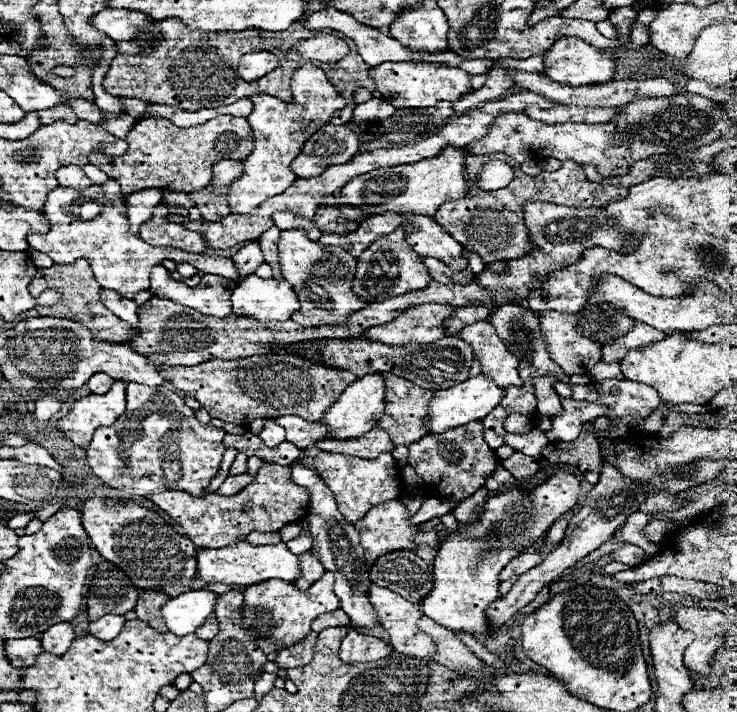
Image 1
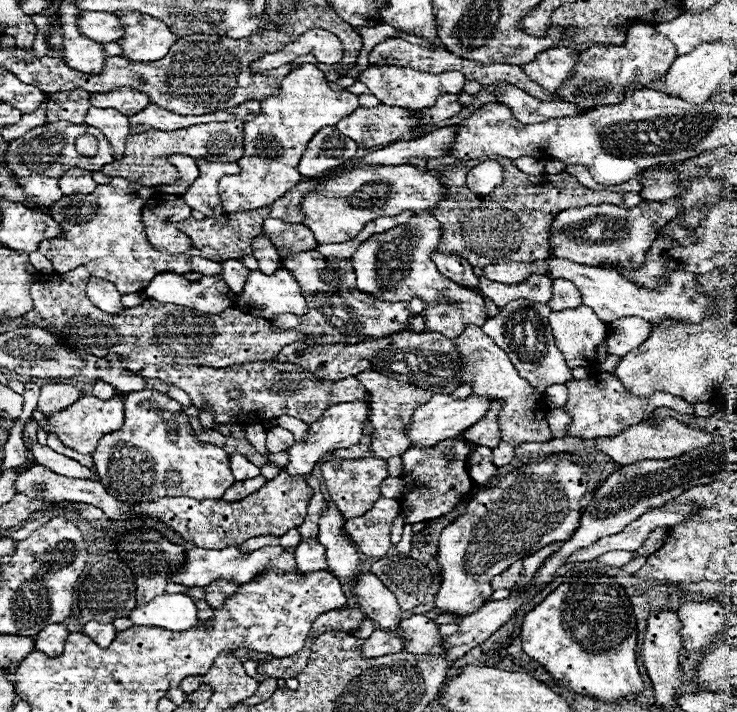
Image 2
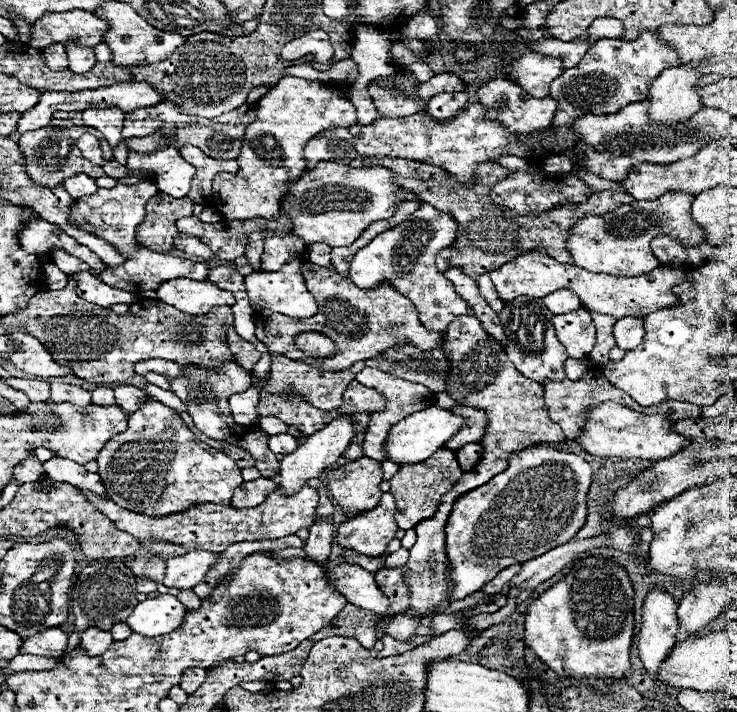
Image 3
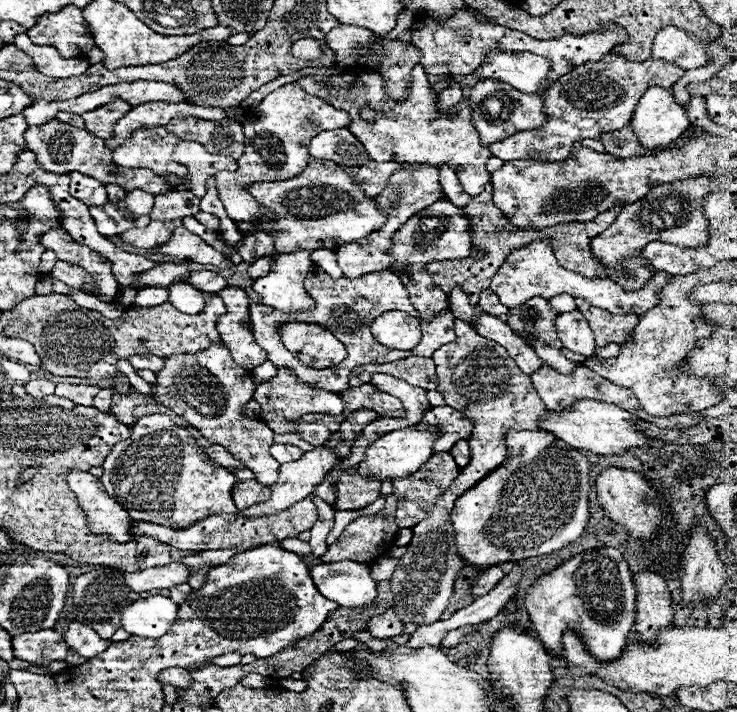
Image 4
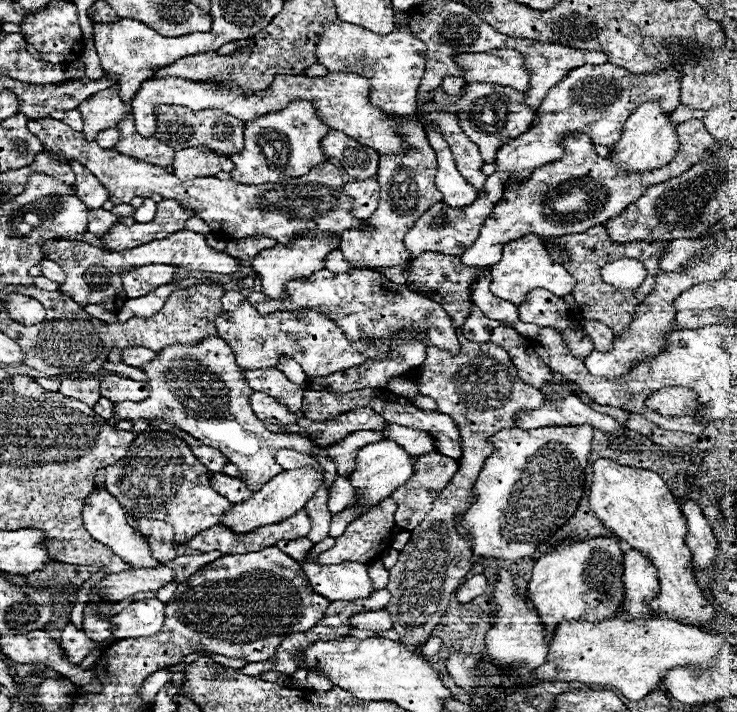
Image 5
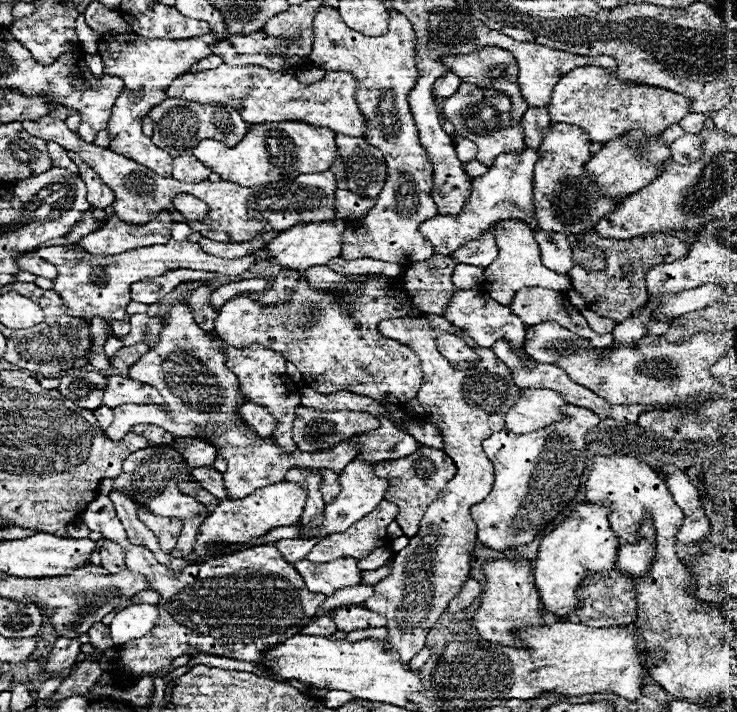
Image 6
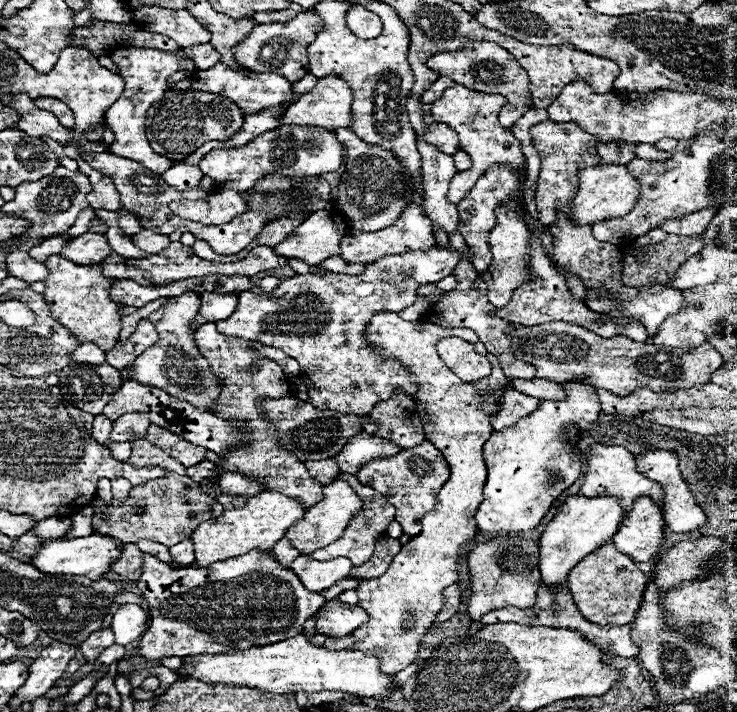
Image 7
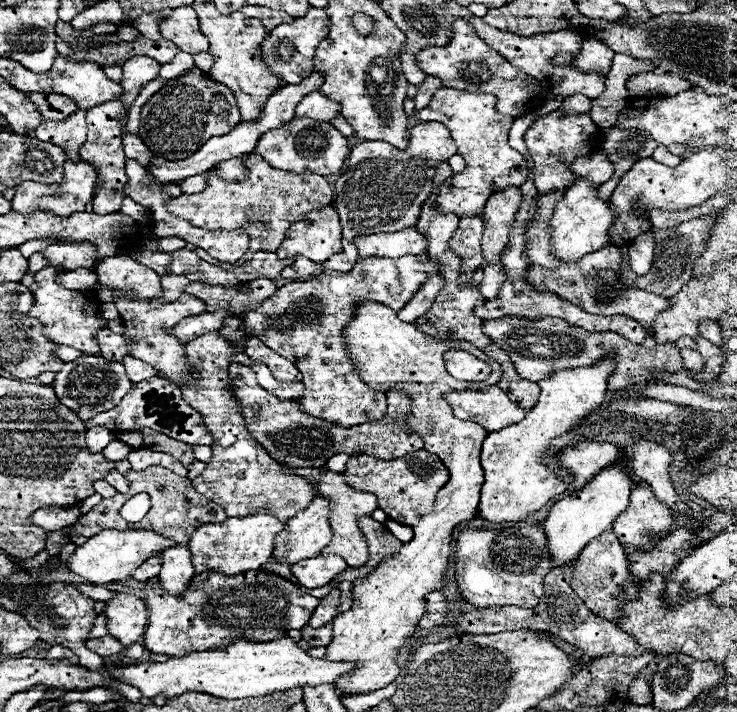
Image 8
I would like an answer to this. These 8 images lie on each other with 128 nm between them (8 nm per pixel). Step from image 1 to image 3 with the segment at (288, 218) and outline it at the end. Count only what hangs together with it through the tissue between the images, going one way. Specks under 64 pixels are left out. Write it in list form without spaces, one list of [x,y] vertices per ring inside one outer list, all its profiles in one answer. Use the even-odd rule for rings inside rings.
[[[262,230],[264,236],[264,254],[262,254],[262,272],[276,272],[284,264],[290,262],[290,258],[304,256],[306,244],[300,236],[286,232],[272,232],[272,230]]]

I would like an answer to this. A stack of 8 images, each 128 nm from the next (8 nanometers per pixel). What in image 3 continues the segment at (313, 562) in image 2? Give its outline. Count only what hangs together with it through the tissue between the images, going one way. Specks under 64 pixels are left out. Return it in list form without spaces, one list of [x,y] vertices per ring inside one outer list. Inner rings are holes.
[[[320,520],[316,522],[312,528],[310,528],[310,536],[306,540],[306,546],[304,546],[304,552],[306,552],[306,558],[312,560],[312,562],[328,562],[328,556],[330,556],[330,550],[332,550],[332,534],[334,534],[334,526],[332,526],[332,520]]]

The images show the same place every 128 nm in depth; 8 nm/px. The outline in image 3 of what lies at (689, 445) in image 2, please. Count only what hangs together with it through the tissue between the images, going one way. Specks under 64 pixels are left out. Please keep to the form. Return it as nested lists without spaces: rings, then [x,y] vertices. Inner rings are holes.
[[[604,402],[592,406],[588,412],[588,424],[580,438],[576,438],[580,446],[600,458],[616,456],[616,458],[640,458],[640,460],[664,460],[690,444],[690,436],[682,436],[672,430],[672,420],[660,414],[644,416],[630,408],[624,408],[616,402]]]

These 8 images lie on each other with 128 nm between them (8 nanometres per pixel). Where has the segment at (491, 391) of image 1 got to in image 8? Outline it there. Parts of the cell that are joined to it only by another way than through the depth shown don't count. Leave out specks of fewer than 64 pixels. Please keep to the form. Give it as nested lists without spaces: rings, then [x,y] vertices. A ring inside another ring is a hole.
[[[316,496],[312,504],[290,518],[276,538],[274,558],[278,562],[296,564],[304,558],[318,556],[332,542],[330,498]]]

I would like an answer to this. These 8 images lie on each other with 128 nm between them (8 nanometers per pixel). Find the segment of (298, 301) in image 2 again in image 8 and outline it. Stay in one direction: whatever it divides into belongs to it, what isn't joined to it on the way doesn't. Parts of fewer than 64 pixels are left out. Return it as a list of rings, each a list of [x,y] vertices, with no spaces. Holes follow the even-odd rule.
[[[332,204],[294,222],[284,242],[276,250],[280,258],[300,254],[312,262],[324,262],[338,252],[342,252],[342,228]]]

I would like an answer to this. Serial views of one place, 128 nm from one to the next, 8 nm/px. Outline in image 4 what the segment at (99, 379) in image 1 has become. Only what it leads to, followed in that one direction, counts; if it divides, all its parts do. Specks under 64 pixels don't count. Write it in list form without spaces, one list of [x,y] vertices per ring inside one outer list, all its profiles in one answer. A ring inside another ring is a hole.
[[[102,388],[96,396],[94,396],[94,408],[108,412],[110,410],[110,402],[112,402],[112,388]]]

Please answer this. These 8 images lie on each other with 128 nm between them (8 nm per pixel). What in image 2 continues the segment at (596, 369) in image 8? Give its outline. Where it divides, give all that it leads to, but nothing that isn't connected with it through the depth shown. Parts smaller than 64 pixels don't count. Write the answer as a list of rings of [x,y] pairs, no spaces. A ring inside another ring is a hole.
[[[546,458],[520,466],[510,474],[502,476],[496,482],[496,486],[484,488],[478,494],[474,494],[466,506],[466,512],[458,516],[450,526],[446,526],[440,534],[438,564],[442,566],[442,582],[434,600],[434,608],[442,610],[442,614],[456,614],[458,618],[474,614],[484,602],[490,600],[490,582],[496,574],[502,574],[512,562],[538,552],[546,544],[564,542],[572,536],[572,530],[576,530],[580,522],[578,502],[586,494],[586,488],[588,478],[586,470],[580,464],[574,464],[570,460]]]

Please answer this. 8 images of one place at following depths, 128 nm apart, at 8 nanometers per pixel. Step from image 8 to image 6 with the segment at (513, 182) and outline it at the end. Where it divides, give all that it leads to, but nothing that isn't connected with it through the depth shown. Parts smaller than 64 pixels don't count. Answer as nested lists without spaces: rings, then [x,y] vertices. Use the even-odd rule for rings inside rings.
[[[462,82],[460,90],[444,100],[442,112],[448,122],[454,124],[456,132],[468,140],[472,140],[478,146],[476,160],[480,160],[484,166],[492,166],[496,156],[512,150],[524,150],[524,130],[520,122],[508,122],[506,126],[506,116],[510,114],[512,102],[508,96],[504,96],[500,90],[492,88],[478,88],[470,82]]]

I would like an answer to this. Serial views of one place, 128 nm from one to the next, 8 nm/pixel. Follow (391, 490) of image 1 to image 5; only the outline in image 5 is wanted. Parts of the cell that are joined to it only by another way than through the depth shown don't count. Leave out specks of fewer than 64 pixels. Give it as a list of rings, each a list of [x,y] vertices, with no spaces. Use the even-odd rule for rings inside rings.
[[[338,476],[338,478],[334,480],[332,490],[330,490],[328,510],[330,510],[332,514],[338,514],[338,512],[342,512],[344,508],[356,504],[358,498],[360,498],[360,494],[358,494],[356,488],[350,484],[350,480],[344,478],[344,476]]]

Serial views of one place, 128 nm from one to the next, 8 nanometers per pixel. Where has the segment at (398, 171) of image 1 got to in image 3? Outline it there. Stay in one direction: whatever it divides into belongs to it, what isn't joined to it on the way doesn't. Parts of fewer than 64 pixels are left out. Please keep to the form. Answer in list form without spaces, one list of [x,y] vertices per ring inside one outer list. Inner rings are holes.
[[[320,162],[316,170],[306,170],[300,180],[292,182],[282,206],[292,218],[292,232],[300,234],[304,242],[322,242],[336,248],[350,246],[372,222],[390,218],[396,212],[396,204],[416,198],[416,192],[400,186],[394,172],[384,166],[352,168],[336,162]]]

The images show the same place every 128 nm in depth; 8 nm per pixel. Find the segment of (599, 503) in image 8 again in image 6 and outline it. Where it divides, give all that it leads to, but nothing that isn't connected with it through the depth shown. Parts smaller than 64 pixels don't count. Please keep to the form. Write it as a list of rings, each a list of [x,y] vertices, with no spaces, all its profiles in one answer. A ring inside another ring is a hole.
[[[592,502],[576,504],[574,512],[548,536],[542,538],[538,558],[534,560],[534,584],[546,612],[558,618],[570,616],[580,608],[578,588],[582,580],[592,574],[608,576],[616,568],[620,544],[608,522],[610,510],[610,506],[600,506]]]

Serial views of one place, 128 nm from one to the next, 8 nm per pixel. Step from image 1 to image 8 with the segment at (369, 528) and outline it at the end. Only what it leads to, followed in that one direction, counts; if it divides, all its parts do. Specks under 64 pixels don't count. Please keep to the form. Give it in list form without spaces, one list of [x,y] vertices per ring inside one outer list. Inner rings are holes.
[[[294,468],[290,470],[294,474],[300,474],[304,478],[308,478],[316,488],[314,488],[314,494],[328,494],[332,498],[332,514],[330,514],[330,526],[334,530],[334,540],[330,542],[330,546],[326,546],[326,550],[322,552],[324,556],[328,554],[336,554],[336,556],[342,556],[346,560],[346,564],[350,568],[360,568],[364,566],[364,562],[368,560],[368,544],[358,528],[358,518],[362,516],[372,516],[372,512],[378,508],[378,498],[370,492],[362,492],[362,490],[354,490],[346,484],[344,480],[344,474],[342,472],[326,472],[326,474],[320,474],[316,468],[306,468],[306,470],[300,470],[300,468]]]

